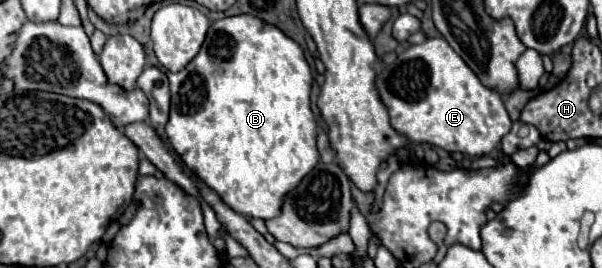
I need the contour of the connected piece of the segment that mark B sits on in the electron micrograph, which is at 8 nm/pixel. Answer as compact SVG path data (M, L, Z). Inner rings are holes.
M222 17L208 27L202 49L182 71L164 73L168 75L172 91L166 135L174 151L182 155L182 163L208 187L214 187L214 191L222 195L222 201L234 207L234 211L264 221L278 215L286 191L292 191L320 161L316 149L318 125L310 109L312 71L302 47L276 25L264 23L260 17Z

